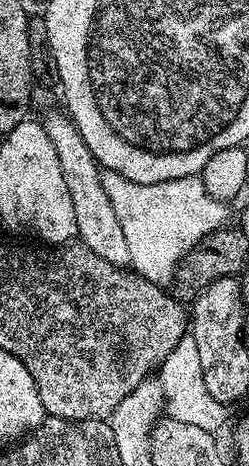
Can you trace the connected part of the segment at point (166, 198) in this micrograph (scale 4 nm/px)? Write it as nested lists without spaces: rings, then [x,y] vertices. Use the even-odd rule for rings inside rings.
[[[105,170],[101,178],[103,189],[123,228],[132,269],[156,286],[172,283],[182,258],[208,234],[214,234],[228,223],[225,221],[229,218],[230,207],[212,198],[200,177],[167,180],[159,184],[135,184],[114,170]]]

